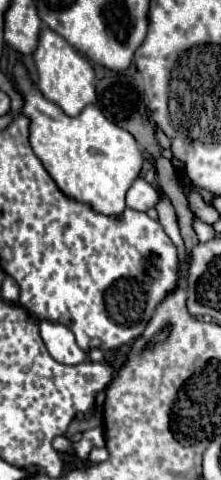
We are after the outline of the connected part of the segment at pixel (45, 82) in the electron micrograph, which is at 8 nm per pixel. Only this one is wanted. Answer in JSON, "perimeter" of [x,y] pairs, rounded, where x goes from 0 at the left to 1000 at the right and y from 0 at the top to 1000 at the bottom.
{"perimeter":[[[217,56],[190,60],[172,102],[145,119],[163,131],[163,148],[172,148],[172,173],[163,173],[172,190],[208,206],[253,215],[308,244],[344,244],[371,235],[380,223],[434,215],[425,144],[389,119],[371,119],[326,94],[290,85],[290,77],[271,77],[262,69],[235,69],[235,60]]]}

